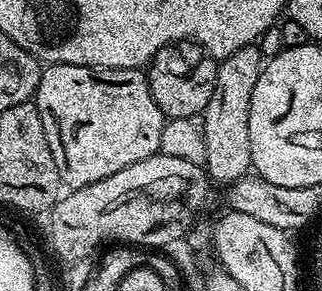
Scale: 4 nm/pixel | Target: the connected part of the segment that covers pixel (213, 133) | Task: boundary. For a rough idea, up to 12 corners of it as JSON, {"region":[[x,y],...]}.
{"region":[[247,45],[217,64],[204,112],[206,172],[252,169],[250,95],[266,59]]}

